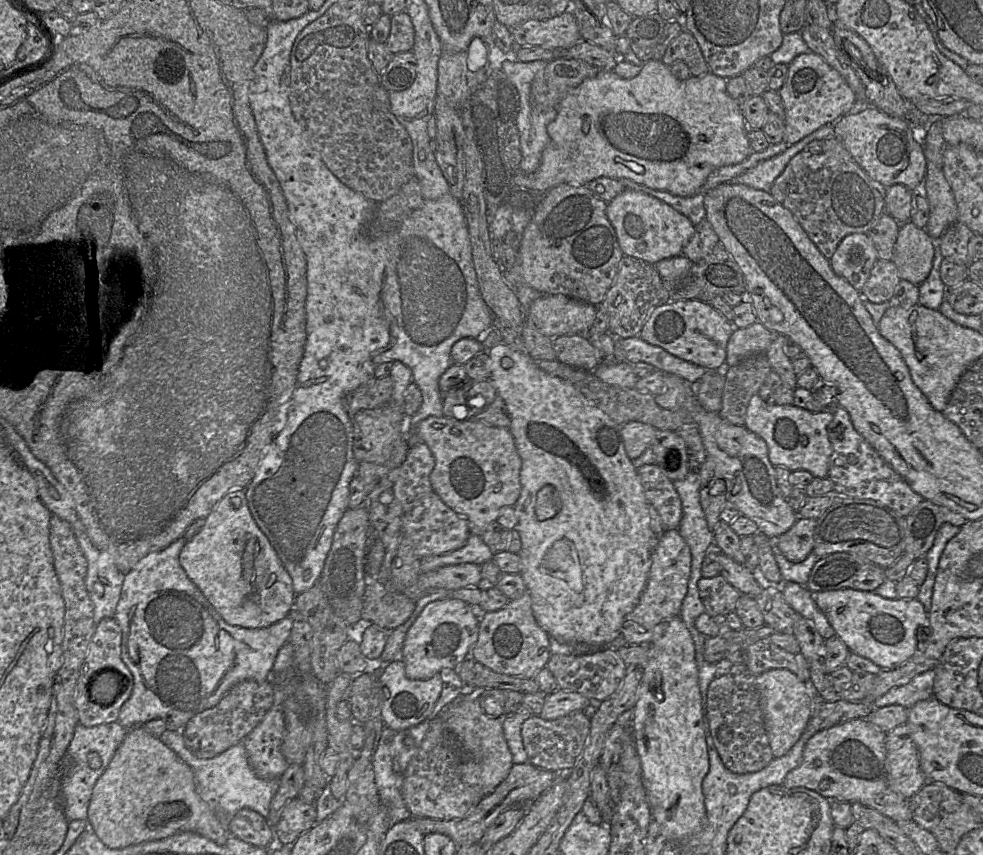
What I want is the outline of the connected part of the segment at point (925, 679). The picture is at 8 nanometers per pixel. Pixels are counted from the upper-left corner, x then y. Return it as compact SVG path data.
M927 670L915 676L909 683L890 689L874 701L874 708L879 709L889 705L901 705L910 709L917 702L933 696L935 671Z

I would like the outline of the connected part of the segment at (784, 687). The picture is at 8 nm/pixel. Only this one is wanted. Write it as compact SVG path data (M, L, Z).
M786 669L768 670L755 677L764 727L774 758L782 757L798 742L814 713L813 697L808 684Z

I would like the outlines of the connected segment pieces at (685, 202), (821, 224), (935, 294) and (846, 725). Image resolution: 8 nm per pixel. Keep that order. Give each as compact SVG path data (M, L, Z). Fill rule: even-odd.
M617 179L622 183L626 188L642 192L653 196L666 204L673 207L675 210L680 212L689 218L691 223L695 226L705 218L705 207L704 207L704 194L698 193L693 196L681 197L673 195L666 191L655 190L648 188L647 186L637 184L630 179Z
M835 137L823 141L821 153L801 151L793 156L770 193L793 214L821 254L830 259L845 236L867 233L885 212L886 188L873 182Z
M940 238L934 239L934 257L932 269L927 279L919 287L918 303L924 307L938 310L941 303L946 300L947 287L940 277L940 265L944 257L940 249Z
M866 718L852 719L821 730L808 740L802 763L787 774L782 785L786 788L804 787L830 801L857 802L895 822L910 821L912 814L909 800L894 792L888 783L886 735Z

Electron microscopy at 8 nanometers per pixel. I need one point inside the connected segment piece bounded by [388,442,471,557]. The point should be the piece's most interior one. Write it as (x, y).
(432, 528)

